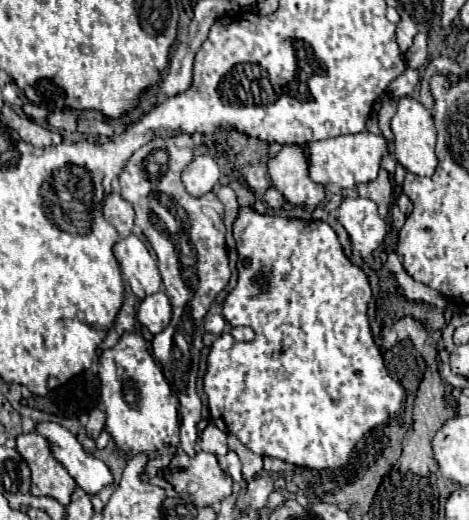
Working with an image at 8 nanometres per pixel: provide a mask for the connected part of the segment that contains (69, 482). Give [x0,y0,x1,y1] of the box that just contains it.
[17,432,77,504]

